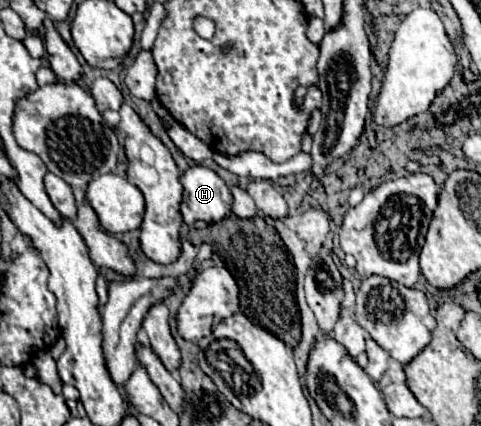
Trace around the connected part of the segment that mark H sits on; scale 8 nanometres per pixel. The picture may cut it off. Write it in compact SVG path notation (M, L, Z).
M192 165L182 173L180 183L184 187L180 213L188 227L192 227L196 221L222 221L226 213L230 213L230 189L212 169Z

